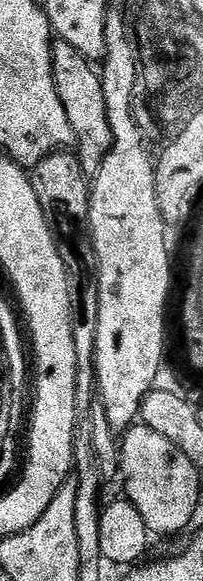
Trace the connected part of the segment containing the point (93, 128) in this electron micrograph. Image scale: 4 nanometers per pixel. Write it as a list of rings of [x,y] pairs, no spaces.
[[[61,40],[52,46],[52,64],[54,65],[54,83],[60,96],[60,104],[64,104],[64,112],[68,112],[68,124],[72,124],[74,133],[73,149],[87,176],[97,174],[104,164],[108,152],[112,148],[112,128],[108,124],[108,104],[104,104],[104,88],[102,75],[94,70],[91,63],[72,48],[72,44]]]

